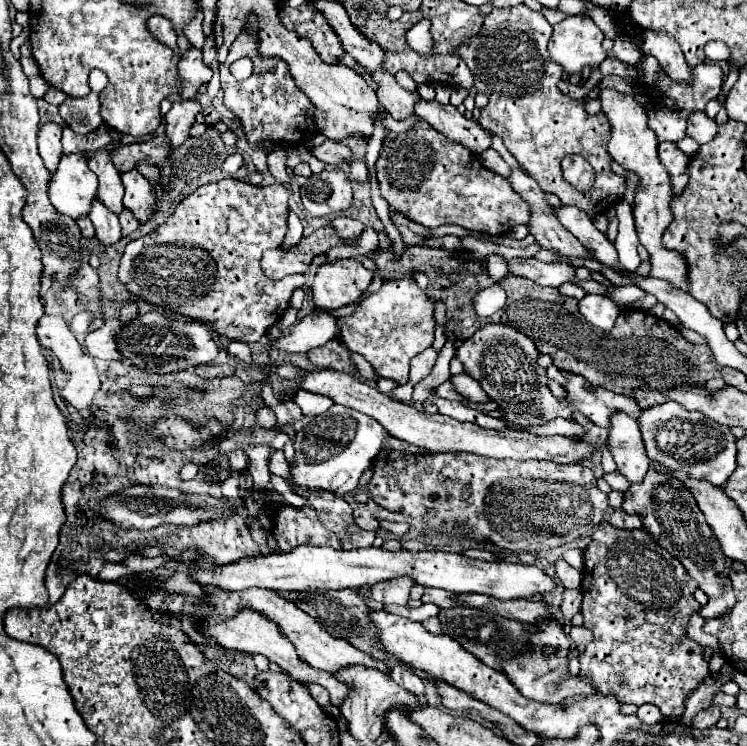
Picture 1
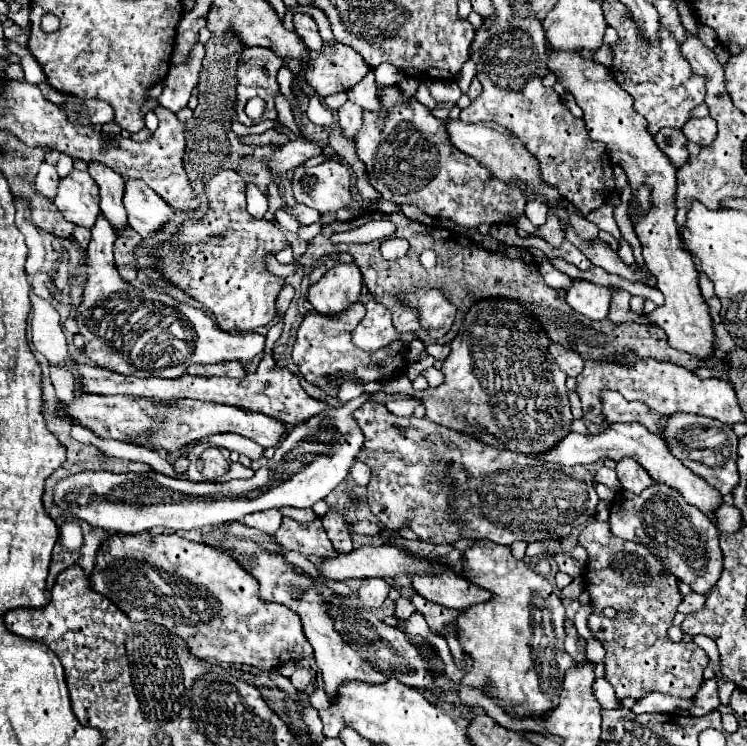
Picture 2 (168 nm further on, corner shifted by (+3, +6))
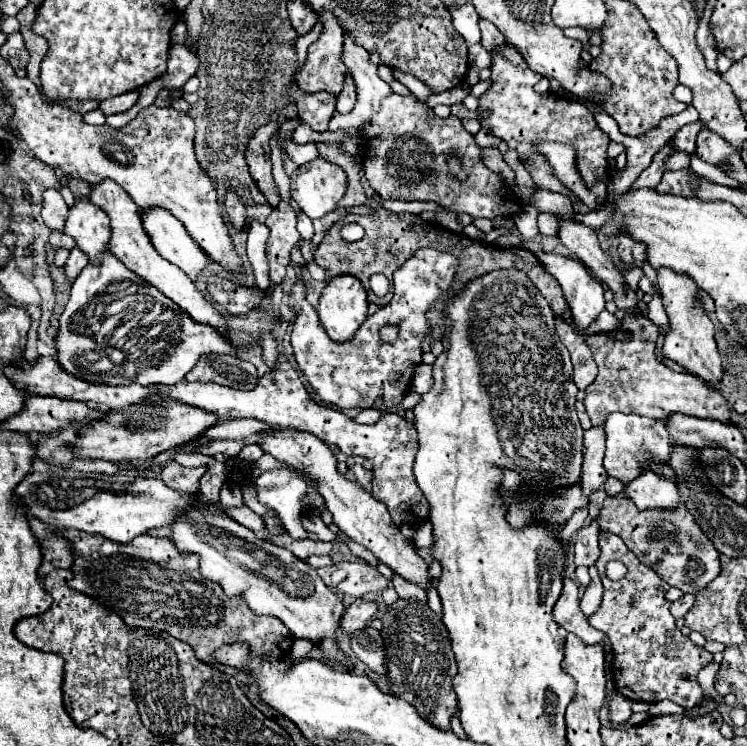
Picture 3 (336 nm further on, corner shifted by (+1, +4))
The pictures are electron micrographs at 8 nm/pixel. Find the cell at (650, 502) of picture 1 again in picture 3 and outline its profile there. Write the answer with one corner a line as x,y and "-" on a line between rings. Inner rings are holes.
606,497
596,521
600,531
618,535
626,543
626,547
636,553
640,563
652,567
670,587
678,587
682,593
702,591
720,573
720,553
714,549
710,539
702,531
698,531
694,517
684,505
674,511
638,511
632,499

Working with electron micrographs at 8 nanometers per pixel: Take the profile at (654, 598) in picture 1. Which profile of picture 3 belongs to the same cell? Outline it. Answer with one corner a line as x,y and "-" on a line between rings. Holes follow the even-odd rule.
602,533
600,535
600,551
602,553
596,561
596,567
602,577
602,583
604,583
604,597
602,597
600,609
594,615
590,615
588,621
592,627
604,631
612,643
612,653
614,653
612,673
614,673
614,683
616,683
618,693
622,693
626,699
632,699
632,701
656,703
662,699
670,699
686,709
696,707
698,703
704,701
704,693
702,693
696,677
698,677
698,671
712,661
712,653
696,647
688,637
684,637
680,633
680,629
676,627
674,617
670,613
670,603
664,599
664,593
670,589
670,585
666,585
658,575
654,575
654,571
650,567
644,567
636,559
636,555
632,551
628,551
628,547
622,543
622,539
618,535
-
612,559
618,559
628,567
628,573
622,581
610,581
604,573
606,563

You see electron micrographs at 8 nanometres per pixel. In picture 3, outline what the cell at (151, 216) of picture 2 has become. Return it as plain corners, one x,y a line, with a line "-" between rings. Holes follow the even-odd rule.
162,209
146,211
146,215
142,213
142,223
156,251
170,263
178,265
192,281
198,281
208,259
206,253
190,239
184,225
172,213

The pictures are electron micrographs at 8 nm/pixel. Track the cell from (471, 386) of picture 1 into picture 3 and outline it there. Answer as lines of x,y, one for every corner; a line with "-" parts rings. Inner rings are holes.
420,363
420,367
418,367
416,373
414,373
412,385
414,385
414,391
416,391
416,393
426,393
426,391
430,391
430,387
432,387
432,365

